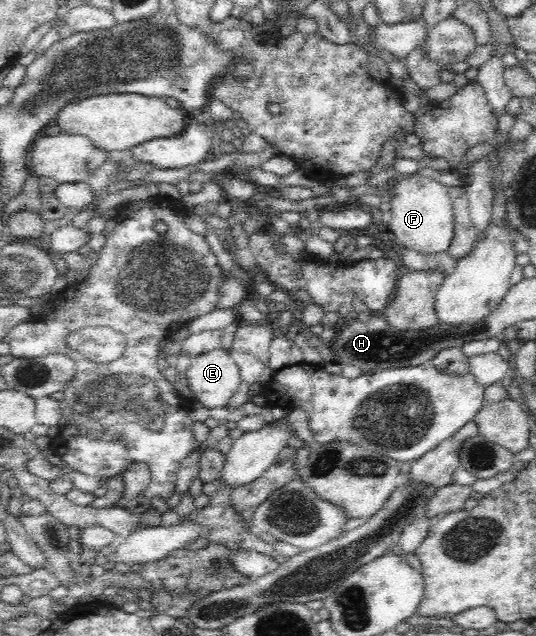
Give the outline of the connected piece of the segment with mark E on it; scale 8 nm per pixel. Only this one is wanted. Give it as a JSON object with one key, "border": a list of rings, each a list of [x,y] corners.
{"border":[[[223,348],[191,360],[186,379],[195,399],[211,410],[226,407],[242,382],[233,354]]]}

